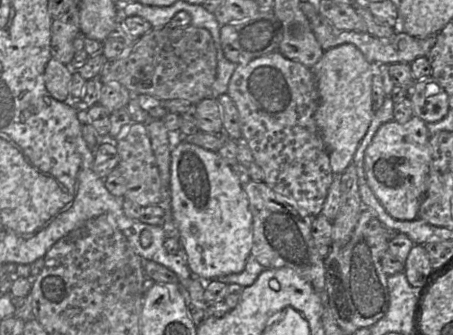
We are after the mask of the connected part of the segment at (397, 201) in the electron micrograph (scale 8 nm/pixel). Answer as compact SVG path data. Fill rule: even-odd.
M415 115L406 123L398 123L395 120L386 122L379 127L365 150L364 171L367 183L388 214L396 220L414 220L418 218L420 203L427 190L431 164L429 143L431 135L426 124Z

